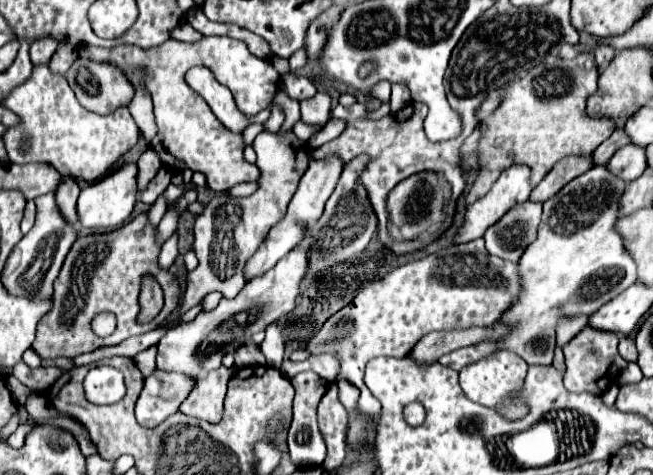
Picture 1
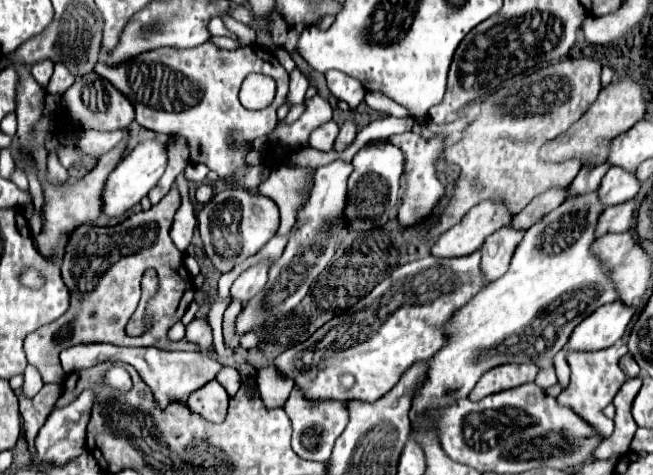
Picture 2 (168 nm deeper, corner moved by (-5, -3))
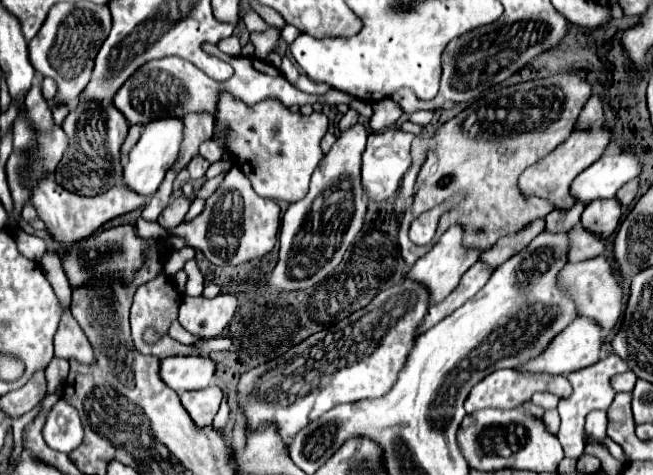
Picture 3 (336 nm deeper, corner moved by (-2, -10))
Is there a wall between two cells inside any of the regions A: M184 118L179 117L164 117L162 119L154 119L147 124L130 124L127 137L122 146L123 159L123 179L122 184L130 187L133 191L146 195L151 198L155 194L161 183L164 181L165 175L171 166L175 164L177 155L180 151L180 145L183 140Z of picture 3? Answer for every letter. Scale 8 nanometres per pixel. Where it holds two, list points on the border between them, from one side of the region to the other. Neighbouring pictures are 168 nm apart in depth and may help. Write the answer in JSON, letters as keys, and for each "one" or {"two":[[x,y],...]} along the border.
{"A":{"two":[[144,124],[139,138],[124,155]]}}

